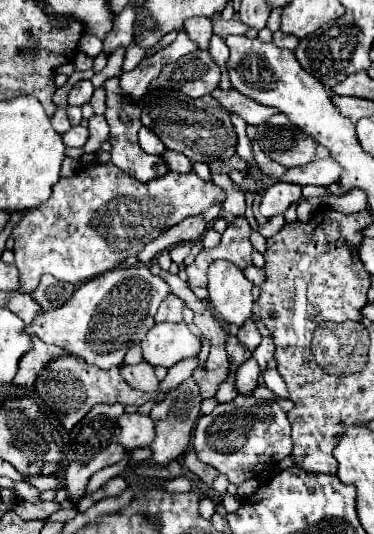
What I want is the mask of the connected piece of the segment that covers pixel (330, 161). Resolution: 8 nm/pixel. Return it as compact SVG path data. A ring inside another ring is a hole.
M324 158L324 160L316 160L312 164L300 166L300 168L290 168L286 172L286 176L282 176L280 180L284 182L292 182L292 184L300 184L300 186L328 186L332 182L336 182L342 176L342 166L332 158Z

